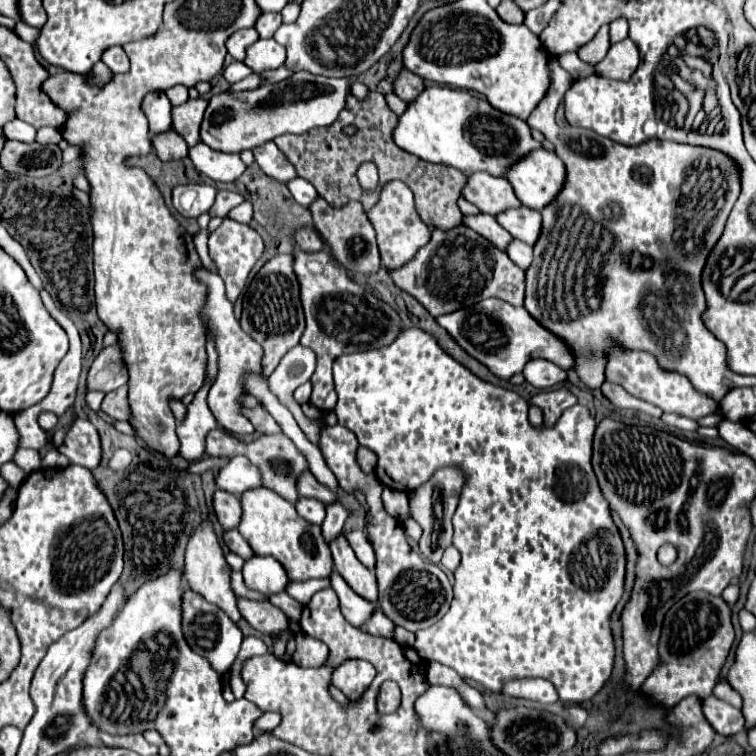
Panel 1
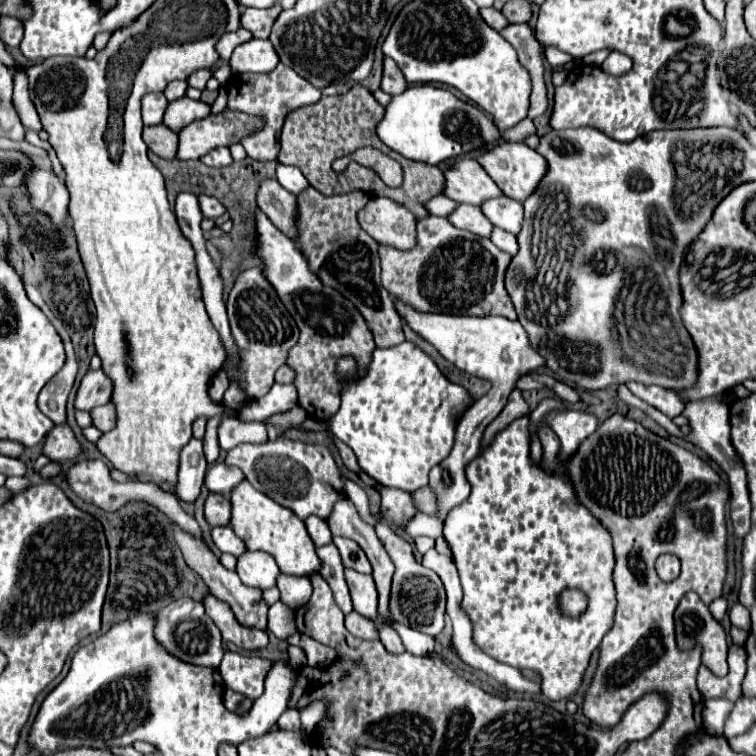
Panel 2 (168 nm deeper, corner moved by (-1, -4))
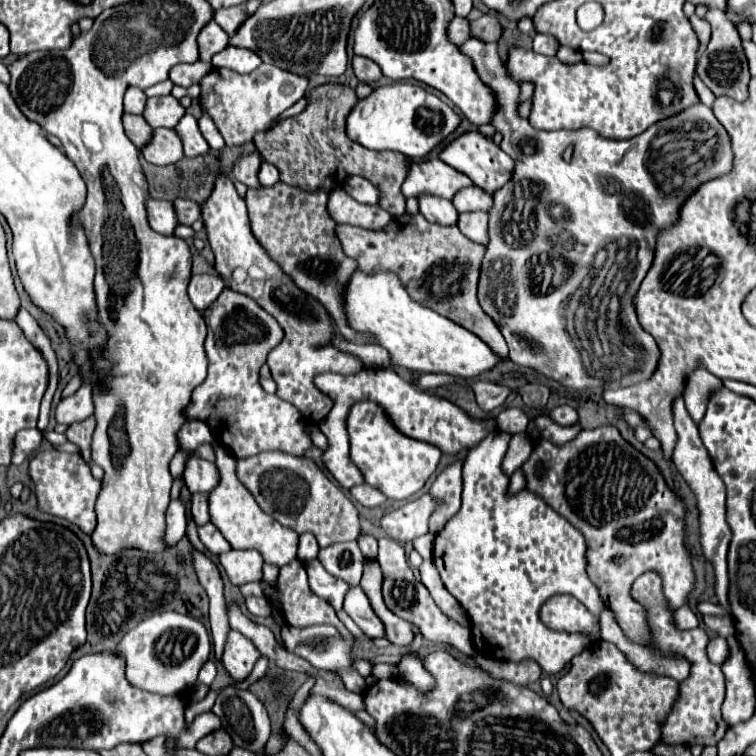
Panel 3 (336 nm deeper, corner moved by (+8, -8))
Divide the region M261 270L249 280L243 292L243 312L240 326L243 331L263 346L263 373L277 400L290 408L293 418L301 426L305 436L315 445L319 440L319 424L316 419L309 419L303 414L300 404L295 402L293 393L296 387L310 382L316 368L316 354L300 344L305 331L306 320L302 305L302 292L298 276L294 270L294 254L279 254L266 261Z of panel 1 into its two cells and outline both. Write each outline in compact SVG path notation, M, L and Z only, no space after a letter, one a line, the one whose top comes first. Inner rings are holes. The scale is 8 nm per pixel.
M279 254L266 261L261 270L249 280L243 292L243 312L240 326L243 331L263 346L262 361L265 378L269 378L283 356L300 344L305 331L306 320L302 305L302 292L294 270L294 254Z
M301 344L296 345L283 356L273 374L266 378L271 393L285 407L290 408L293 418L301 426L305 436L315 445L319 440L319 424L316 419L309 419L303 414L300 404L295 402L293 393L296 387L310 382L316 368L316 354Z

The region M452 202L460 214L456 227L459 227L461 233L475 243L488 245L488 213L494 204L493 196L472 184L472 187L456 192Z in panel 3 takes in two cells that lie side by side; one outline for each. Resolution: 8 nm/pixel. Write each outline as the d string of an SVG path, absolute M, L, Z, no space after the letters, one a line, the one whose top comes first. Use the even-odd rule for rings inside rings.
M474 184L472 187L456 192L452 202L459 214L464 212L486 212L488 214L494 204L493 196Z
M464 212L459 215L456 227L471 241L486 246L490 241L488 221L489 216L486 212Z

